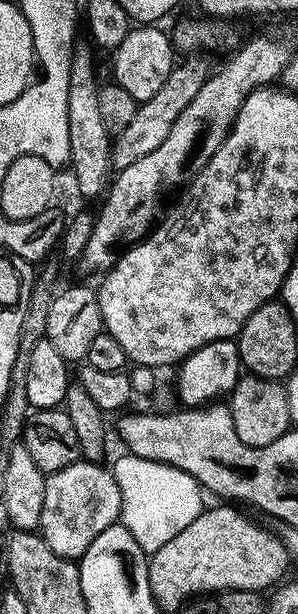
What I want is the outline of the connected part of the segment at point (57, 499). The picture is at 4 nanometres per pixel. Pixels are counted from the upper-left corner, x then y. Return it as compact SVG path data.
M79 459L57 472L47 473L39 535L62 558L76 562L86 554L90 542L120 520L118 482L103 463Z

